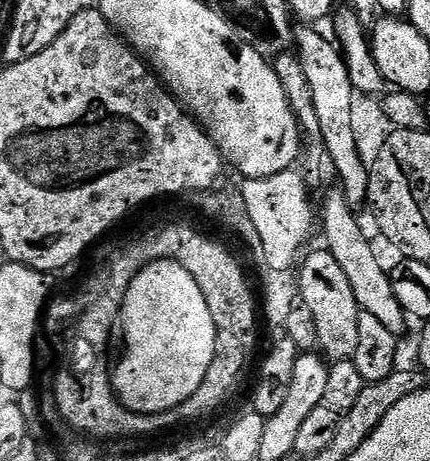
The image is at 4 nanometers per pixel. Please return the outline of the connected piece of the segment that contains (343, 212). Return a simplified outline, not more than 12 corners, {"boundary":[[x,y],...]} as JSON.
{"boundary":[[342,191],[324,199],[321,231],[360,310],[397,335],[409,314],[388,266]]}

